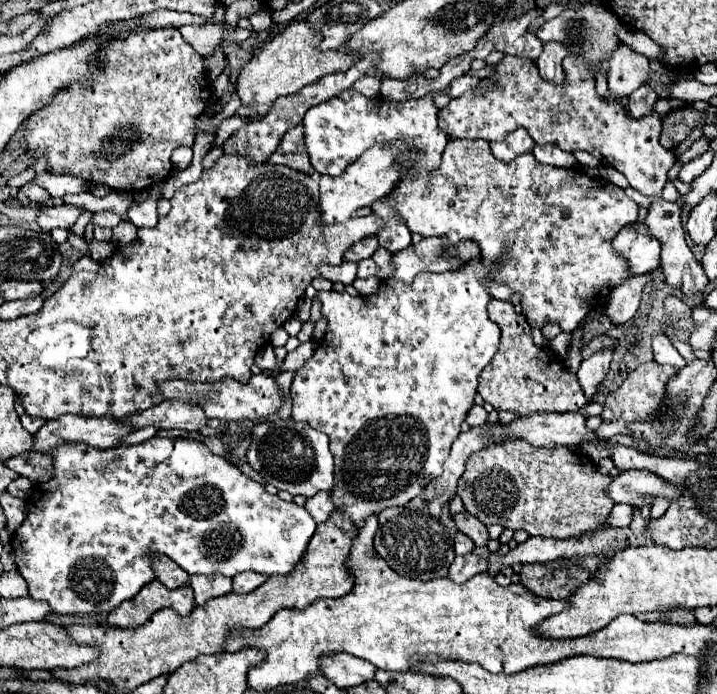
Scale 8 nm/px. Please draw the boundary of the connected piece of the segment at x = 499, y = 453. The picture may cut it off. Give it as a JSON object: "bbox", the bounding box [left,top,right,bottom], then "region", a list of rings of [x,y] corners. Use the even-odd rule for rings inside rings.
{"bbox":[457,441,613,539],"region":[[[507,441],[503,445],[485,447],[477,453],[473,453],[465,463],[465,473],[459,479],[457,493],[465,505],[465,509],[475,515],[485,525],[503,525],[507,529],[523,529],[529,535],[541,535],[541,537],[553,537],[553,539],[567,539],[577,537],[587,531],[601,529],[609,513],[613,509],[613,499],[605,493],[605,487],[609,487],[613,481],[611,475],[601,475],[591,459],[585,459],[579,453],[569,451],[567,447],[533,447],[525,441]]]}

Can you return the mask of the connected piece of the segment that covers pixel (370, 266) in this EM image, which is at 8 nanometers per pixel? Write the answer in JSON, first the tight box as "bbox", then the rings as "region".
{"bbox":[357,259,379,279],"region":[[[365,259],[365,261],[360,261],[357,263],[357,277],[367,279],[371,275],[379,275],[379,269],[377,269],[377,263],[373,263],[371,259]]]}

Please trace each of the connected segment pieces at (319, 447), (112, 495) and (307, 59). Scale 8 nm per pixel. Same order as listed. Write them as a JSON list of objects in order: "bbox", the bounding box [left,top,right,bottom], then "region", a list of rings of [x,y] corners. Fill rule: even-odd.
[{"bbox":[247,415,333,497],"region":[[[273,415],[269,423],[255,425],[247,461],[269,485],[279,491],[289,491],[291,495],[313,497],[315,493],[331,491],[333,487],[333,455],[329,451],[329,437],[293,419],[281,421]]]},{"bbox":[11,437,317,615],"region":[[[153,437],[145,443],[139,445],[129,445],[129,447],[115,447],[115,449],[93,449],[89,445],[61,445],[53,449],[53,467],[55,475],[51,481],[35,485],[31,497],[27,499],[27,517],[21,523],[21,527],[13,533],[11,547],[15,551],[15,563],[19,573],[29,585],[29,597],[35,597],[35,601],[45,601],[49,603],[53,613],[59,615],[69,615],[69,613],[109,613],[119,603],[133,599],[143,585],[155,579],[149,553],[165,553],[169,559],[173,559],[181,569],[185,569],[189,575],[203,573],[203,575],[213,575],[221,573],[227,577],[235,577],[241,571],[255,571],[263,573],[267,577],[271,575],[289,575],[303,559],[305,549],[315,533],[317,523],[313,517],[305,511],[305,507],[295,505],[293,501],[281,501],[277,495],[269,495],[263,485],[255,483],[249,479],[241,469],[235,465],[227,463],[223,457],[213,455],[201,441],[189,441],[189,439],[159,439]]]},{"bbox":[235,21,359,117],"region":[[[293,21],[287,25],[277,37],[267,41],[261,49],[255,51],[253,59],[247,61],[235,81],[235,91],[245,107],[257,107],[257,115],[265,117],[269,113],[275,99],[301,91],[305,85],[313,81],[349,69],[359,55],[343,53],[343,51],[319,51],[317,41],[321,41],[321,33],[317,33],[307,21]]]}]

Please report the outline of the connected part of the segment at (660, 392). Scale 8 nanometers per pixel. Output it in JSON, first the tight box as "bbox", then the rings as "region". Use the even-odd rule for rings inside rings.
{"bbox":[597,361,677,439],"region":[[[655,361],[639,365],[639,367],[623,381],[623,385],[621,385],[617,391],[613,391],[613,393],[607,395],[607,399],[605,399],[605,403],[603,403],[603,413],[601,413],[603,423],[601,423],[601,427],[597,429],[597,437],[609,439],[609,437],[613,437],[613,435],[617,435],[617,433],[629,433],[627,427],[625,427],[629,421],[643,421],[643,419],[647,419],[649,415],[655,415],[657,409],[659,409],[659,405],[661,405],[661,401],[663,401],[663,397],[665,397],[665,385],[667,385],[667,381],[669,381],[675,373],[677,373],[677,371],[675,371],[673,367],[669,367],[669,365],[659,365],[659,363],[655,363]]]}

